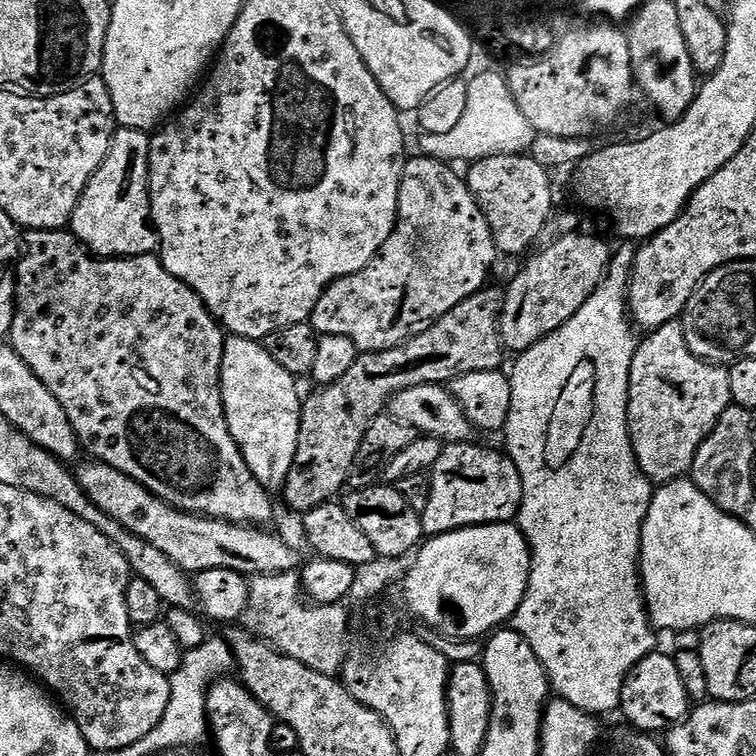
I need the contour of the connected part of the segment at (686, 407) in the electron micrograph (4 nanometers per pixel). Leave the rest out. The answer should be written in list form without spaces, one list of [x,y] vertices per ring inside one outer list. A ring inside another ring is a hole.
[[[680,322],[663,324],[660,328],[651,329],[647,333],[648,336],[639,341],[636,345],[636,353],[634,354],[634,362],[630,366],[630,386],[628,387],[628,433],[632,439],[632,449],[636,455],[638,466],[646,474],[646,478],[651,480],[653,485],[659,486],[669,484],[671,480],[678,480],[687,477],[692,470],[692,463],[696,457],[696,451],[700,443],[707,438],[714,430],[714,426],[718,422],[718,418],[722,418],[722,414],[727,408],[733,407],[732,395],[730,394],[730,378],[728,377],[728,368],[714,364],[710,360],[698,358],[690,350],[690,346],[686,344],[686,334],[684,333],[684,325]]]

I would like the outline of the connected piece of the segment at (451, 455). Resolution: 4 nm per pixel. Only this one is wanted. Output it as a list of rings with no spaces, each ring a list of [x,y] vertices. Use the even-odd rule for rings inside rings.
[[[477,442],[448,444],[431,468],[430,502],[422,514],[425,537],[441,536],[459,528],[515,521],[522,502],[522,478],[518,466],[503,451],[483,448]]]

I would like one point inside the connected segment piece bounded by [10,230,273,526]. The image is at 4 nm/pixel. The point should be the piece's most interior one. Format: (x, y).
(132, 354)

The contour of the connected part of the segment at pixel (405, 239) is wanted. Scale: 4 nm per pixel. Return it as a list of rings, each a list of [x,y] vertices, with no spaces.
[[[416,154],[413,160],[405,159],[400,169],[396,225],[390,238],[362,270],[334,281],[318,298],[310,321],[316,332],[321,336],[350,338],[361,353],[381,352],[430,330],[436,320],[489,283],[488,275],[498,259],[494,234],[468,188],[467,179],[452,168],[455,167],[451,163],[423,154]]]

